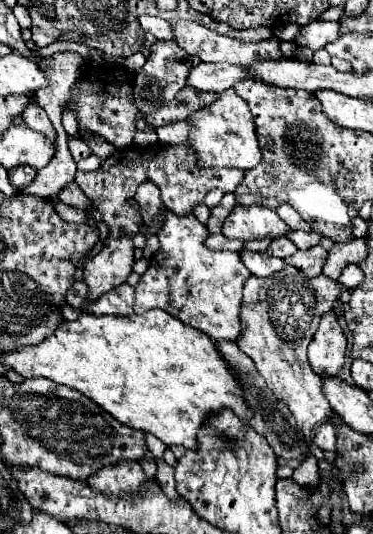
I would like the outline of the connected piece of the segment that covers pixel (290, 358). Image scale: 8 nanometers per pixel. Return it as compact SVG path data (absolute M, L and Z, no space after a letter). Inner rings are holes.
M291 265L285 267L285 273L275 273L269 277L251 275L243 283L243 303L239 313L241 335L237 345L253 359L257 371L277 399L285 401L299 429L307 437L311 437L311 431L333 415L333 409L321 389L323 379L309 369L307 345L319 327L321 315L333 309L341 291L345 291L345 287L337 285L337 281L325 275L307 277Z

